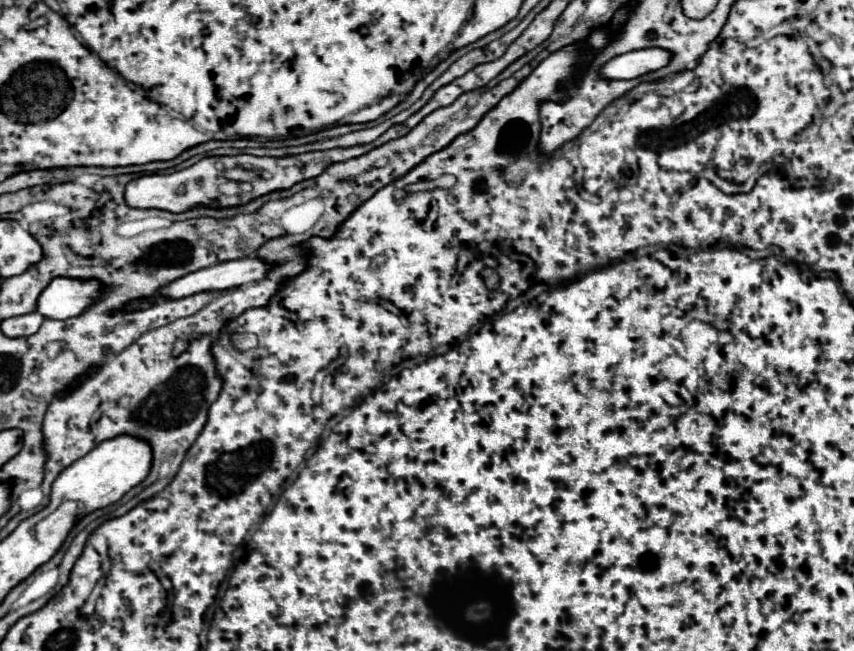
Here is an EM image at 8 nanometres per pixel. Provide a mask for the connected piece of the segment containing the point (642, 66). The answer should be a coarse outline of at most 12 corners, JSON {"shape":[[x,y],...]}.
{"shape":[[659,47],[613,57],[601,67],[605,79],[635,79],[671,59]]}

